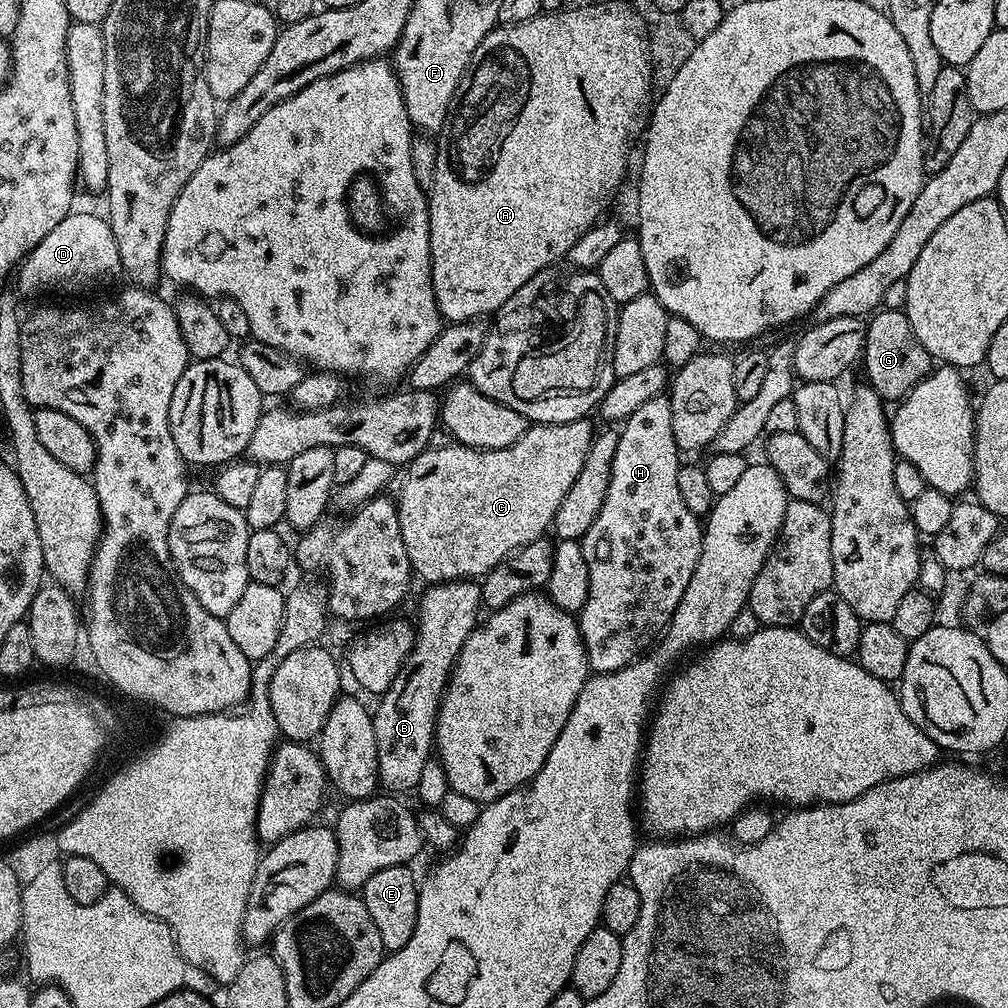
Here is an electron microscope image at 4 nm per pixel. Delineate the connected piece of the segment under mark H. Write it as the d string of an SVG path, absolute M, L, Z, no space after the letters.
M661 394L650 398L650 402L642 402L642 406L623 421L619 434L618 454L614 454L606 502L602 502L602 510L598 510L598 518L594 518L594 526L586 530L580 541L588 571L588 600L578 614L578 623L588 666L593 673L617 672L631 664L653 643L652 635L656 631L659 633L671 620L700 557L702 524L693 512L686 510L686 502L682 502L682 493L678 490L682 453L674 442L672 411L667 395Z

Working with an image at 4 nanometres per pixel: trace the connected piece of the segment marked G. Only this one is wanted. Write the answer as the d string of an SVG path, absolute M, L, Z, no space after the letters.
M884 308L883 310L877 311L867 321L864 351L862 353L863 364L863 379L866 383L886 402L899 402L907 396L911 388L918 386L918 382L925 380L929 372L933 371L934 358L924 349L922 342L918 342L918 338L914 334L914 330L908 321L907 314L899 308Z

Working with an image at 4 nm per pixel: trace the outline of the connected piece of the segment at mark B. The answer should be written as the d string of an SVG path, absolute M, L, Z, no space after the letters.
M450 580L425 589L420 600L420 621L414 624L413 648L389 688L375 701L376 708L374 704L372 712L380 759L380 784L388 787L385 789L392 794L411 793L418 786L422 768L434 752L440 697L452 675L456 655L476 629L482 612L481 585L476 580Z

